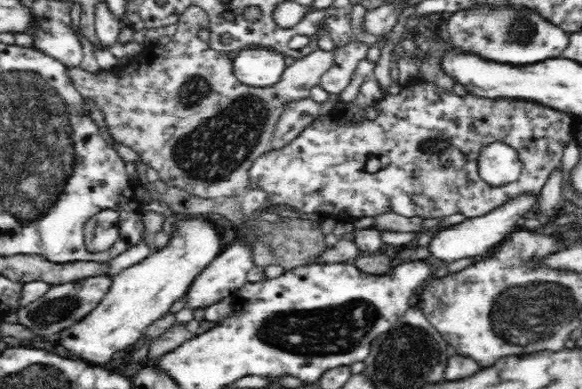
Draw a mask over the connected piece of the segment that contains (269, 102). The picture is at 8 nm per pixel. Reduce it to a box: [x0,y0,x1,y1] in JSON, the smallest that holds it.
[69,38,337,199]

